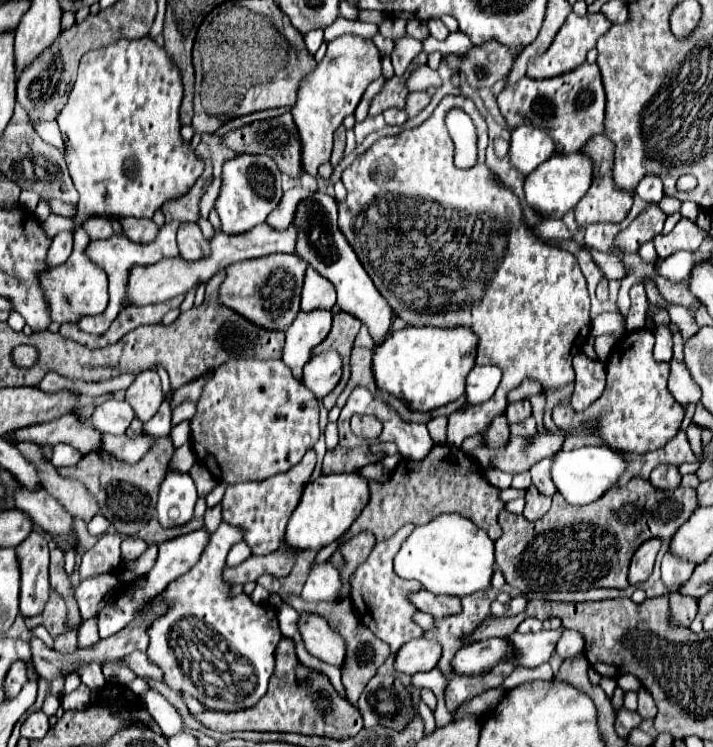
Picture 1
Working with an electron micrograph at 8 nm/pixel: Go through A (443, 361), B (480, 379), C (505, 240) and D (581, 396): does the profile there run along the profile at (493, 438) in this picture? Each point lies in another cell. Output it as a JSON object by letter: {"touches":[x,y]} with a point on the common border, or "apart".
{"A":"apart","B":"apart","C":{"touches":[490,422]},"D":"apart"}

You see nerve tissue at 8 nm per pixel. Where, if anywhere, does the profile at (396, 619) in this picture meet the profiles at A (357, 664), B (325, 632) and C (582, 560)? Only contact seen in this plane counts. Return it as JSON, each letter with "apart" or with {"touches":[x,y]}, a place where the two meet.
{"A":{"touches":[368,627]},"B":"apart","C":"apart"}

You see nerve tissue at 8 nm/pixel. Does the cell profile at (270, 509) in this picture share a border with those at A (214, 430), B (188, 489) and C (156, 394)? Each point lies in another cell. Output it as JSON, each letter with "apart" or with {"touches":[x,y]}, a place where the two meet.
{"A":{"touches":[273,474]},"B":"apart","C":"apart"}

